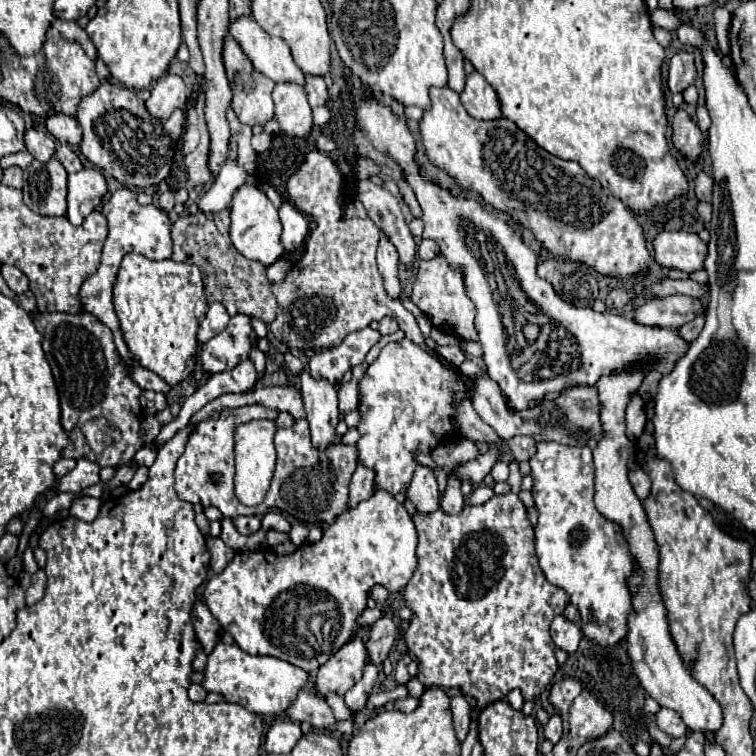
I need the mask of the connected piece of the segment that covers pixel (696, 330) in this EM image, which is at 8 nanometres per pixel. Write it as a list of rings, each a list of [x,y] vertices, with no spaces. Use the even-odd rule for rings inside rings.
[[[699,313],[699,317],[695,317],[693,321],[689,321],[687,325],[681,325],[681,327],[677,329],[677,335],[683,337],[687,343],[691,343],[691,341],[695,341],[695,337],[701,333],[703,325],[705,325],[705,315]]]

